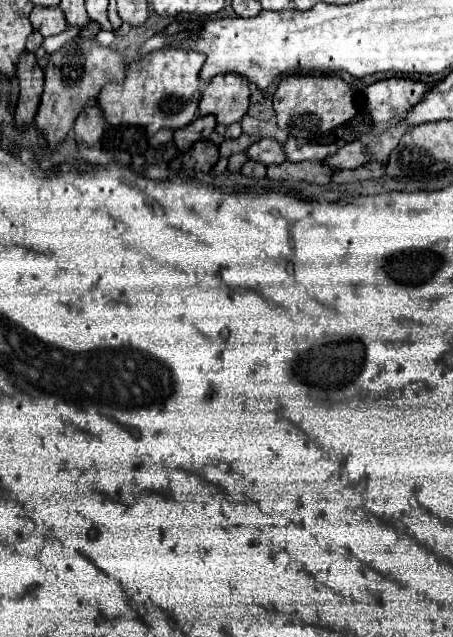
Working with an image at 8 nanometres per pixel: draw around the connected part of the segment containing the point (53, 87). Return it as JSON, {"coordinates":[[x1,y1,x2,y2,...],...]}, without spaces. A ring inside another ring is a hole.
{"coordinates":[[77,36,49,56,45,68,45,90,41,94,41,104,35,118,41,134,49,140,49,150,55,150,57,144,65,140,83,106,99,96,105,82,123,82,125,70,127,64,123,54,97,44,95,38]]}

